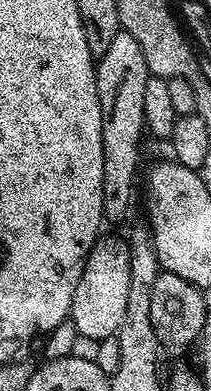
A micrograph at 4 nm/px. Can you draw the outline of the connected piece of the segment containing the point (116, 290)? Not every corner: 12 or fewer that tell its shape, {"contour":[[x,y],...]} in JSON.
{"contour":[[102,235],[85,260],[69,317],[108,342],[131,287],[124,236]]}

